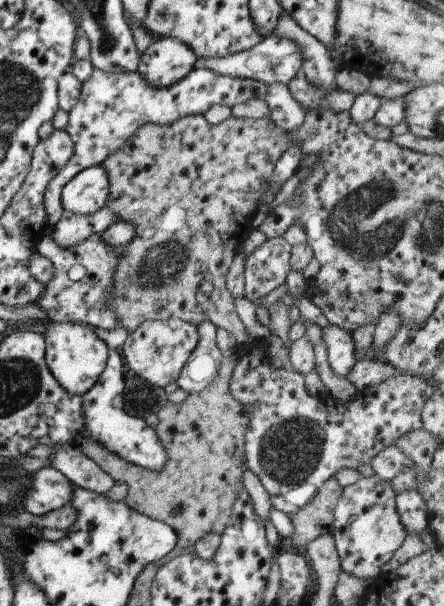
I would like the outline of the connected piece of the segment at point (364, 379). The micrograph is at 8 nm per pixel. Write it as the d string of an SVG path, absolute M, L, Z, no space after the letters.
M365 357L360 361L352 362L345 378L359 391L364 387L377 385L393 373L396 371L389 362Z

